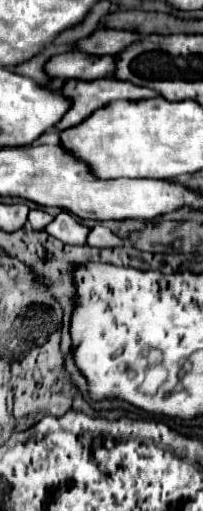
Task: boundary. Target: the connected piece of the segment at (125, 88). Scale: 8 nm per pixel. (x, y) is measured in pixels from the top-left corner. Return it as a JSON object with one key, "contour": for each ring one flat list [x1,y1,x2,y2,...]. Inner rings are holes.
{"contour":[[121,79,67,81,63,87,63,95,69,97,73,101,73,105,67,111,67,115,57,123,59,131,83,123,83,119,87,119,93,111,97,111,117,99,139,101,139,99,161,97,157,91,153,91,149,87,139,87,135,83,121,81]]}

